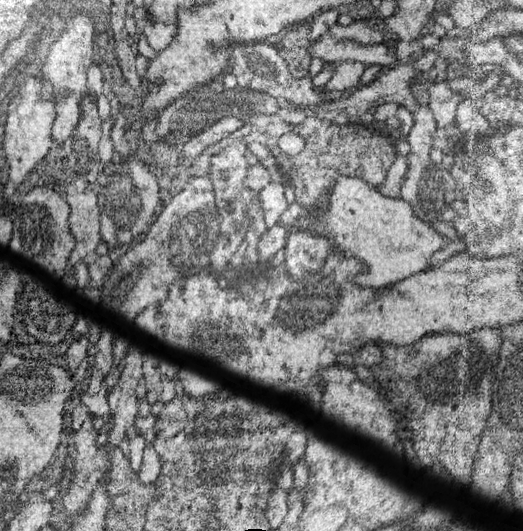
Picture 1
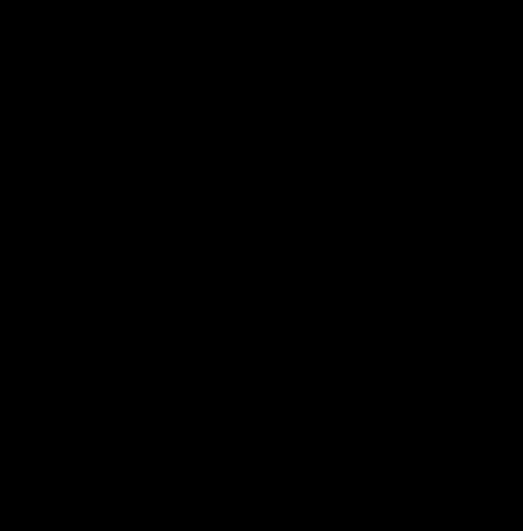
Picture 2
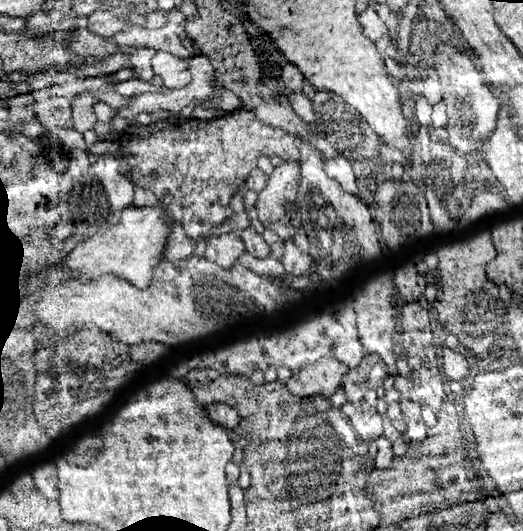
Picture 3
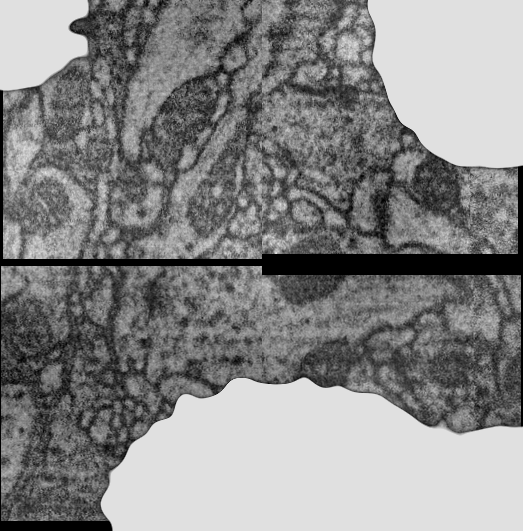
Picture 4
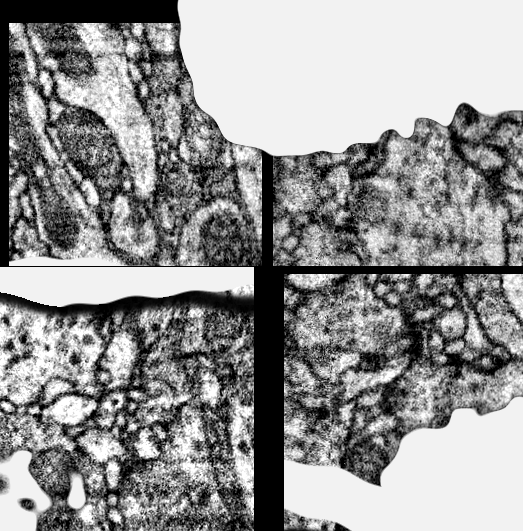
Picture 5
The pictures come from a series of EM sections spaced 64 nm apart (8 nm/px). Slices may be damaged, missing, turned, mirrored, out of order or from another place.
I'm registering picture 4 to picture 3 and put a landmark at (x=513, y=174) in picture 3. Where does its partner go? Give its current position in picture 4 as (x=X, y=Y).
(x=26, y=145)

